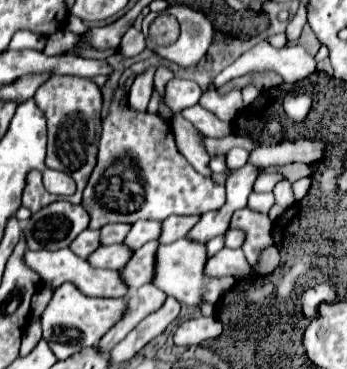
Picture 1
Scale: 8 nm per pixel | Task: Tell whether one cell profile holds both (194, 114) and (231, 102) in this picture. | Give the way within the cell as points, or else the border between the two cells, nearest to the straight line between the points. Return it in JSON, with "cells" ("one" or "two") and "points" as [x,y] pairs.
{"cells":"two","points":[[199,103],[203,108],[205,108],[205,110],[212,112],[221,120],[231,123]]}

